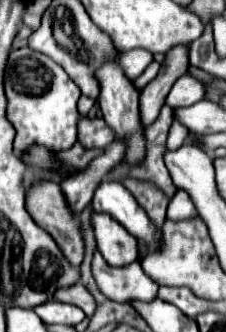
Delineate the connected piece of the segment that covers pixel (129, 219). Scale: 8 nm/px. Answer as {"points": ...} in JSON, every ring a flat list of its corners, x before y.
{"points":[[101,182,93,196,93,208,99,214,111,216,119,222,139,244,139,258,159,252,163,246,163,232,151,222,147,212,137,204,133,194,119,182]]}

